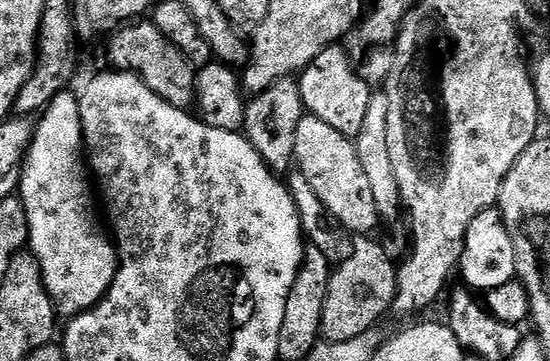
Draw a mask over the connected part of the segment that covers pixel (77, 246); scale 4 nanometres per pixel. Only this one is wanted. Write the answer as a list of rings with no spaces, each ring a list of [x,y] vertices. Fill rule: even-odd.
[[[60,93],[43,110],[39,120],[29,154],[25,156],[19,198],[27,213],[27,245],[39,259],[49,298],[62,318],[72,319],[98,305],[113,286],[119,264],[117,246],[97,222],[99,209],[93,206],[95,189],[87,168],[78,94]]]

